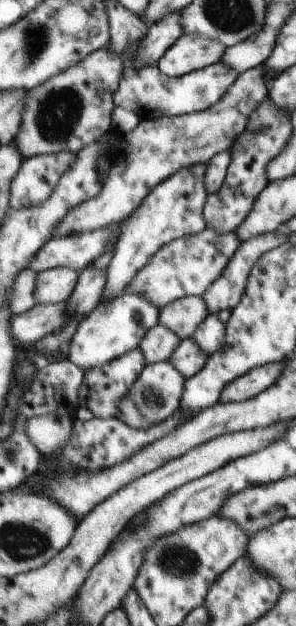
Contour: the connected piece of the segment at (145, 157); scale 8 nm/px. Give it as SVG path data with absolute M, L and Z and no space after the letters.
M264 64L237 74L236 80L224 92L220 101L207 110L184 116L142 121L135 130L123 135L118 144L118 155L114 158L110 175L100 196L72 210L66 220L60 222L60 226L56 228L54 238L94 232L110 224L126 221L132 210L136 210L164 178L200 162L205 165L213 155L230 149L234 138L244 131L252 110L267 96L270 81L264 78L266 74L262 72L262 66Z

